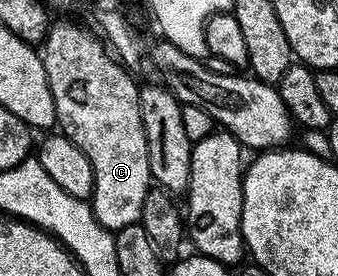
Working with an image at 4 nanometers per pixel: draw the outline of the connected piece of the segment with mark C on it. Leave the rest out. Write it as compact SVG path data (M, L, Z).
M61 22L58 26L50 25L43 39L44 46L41 63L45 66L49 91L57 109L56 125L60 133L71 139L84 152L87 160L91 160L91 168L95 176L91 205L97 223L110 232L138 225L143 212L144 197L151 187L147 136L143 132L143 120L136 95L139 89L138 83L133 83L125 75L128 73L116 61L97 62L93 66L92 36L69 22Z

